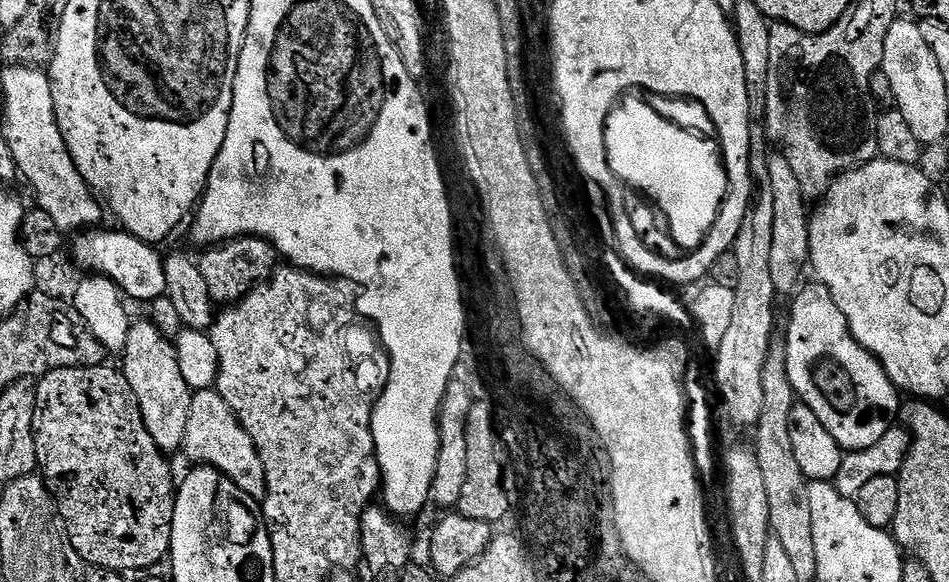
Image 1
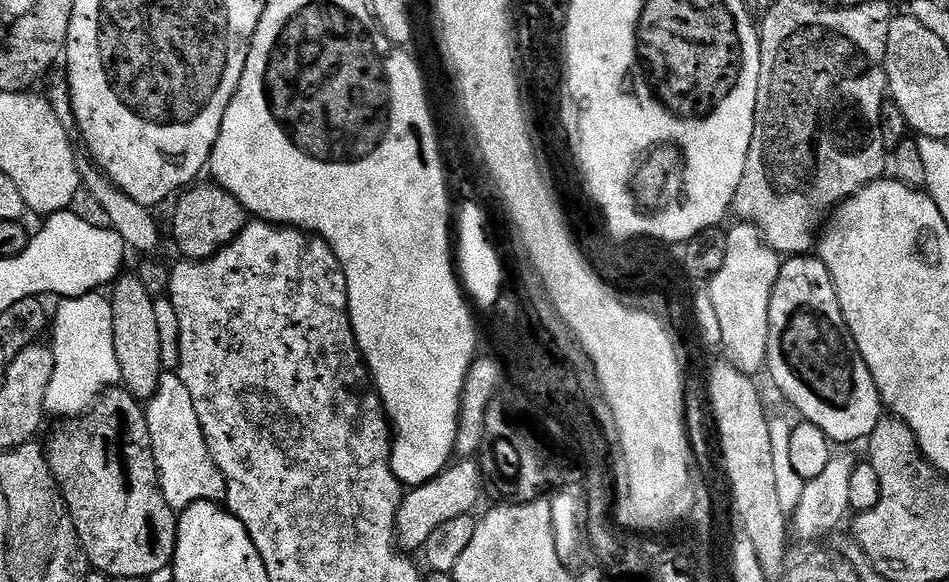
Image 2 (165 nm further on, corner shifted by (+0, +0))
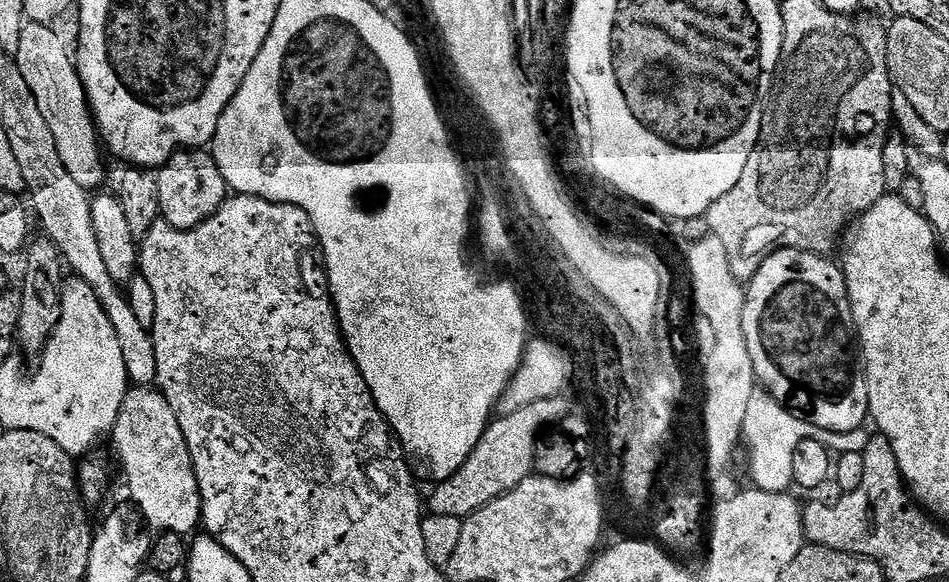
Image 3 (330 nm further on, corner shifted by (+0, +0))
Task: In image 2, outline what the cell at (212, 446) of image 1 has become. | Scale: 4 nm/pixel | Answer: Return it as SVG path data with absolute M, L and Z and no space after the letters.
M168 370L161 375L156 393L152 395L151 400L147 401L146 415L150 430L150 442L156 459L156 469L160 471L160 489L169 506L183 510L189 508L194 502L202 502L203 500L227 501L228 483L206 446L206 438L202 434L202 426L198 422L198 410L194 410L194 398L190 398L190 390L186 390L182 378L175 371Z

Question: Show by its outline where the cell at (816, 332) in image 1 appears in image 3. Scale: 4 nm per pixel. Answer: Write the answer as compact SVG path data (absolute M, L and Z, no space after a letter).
M780 248L770 253L760 261L758 274L747 281L744 293L744 313L742 314L742 330L746 334L746 347L750 349L750 362L754 362L756 379L762 385L763 391L772 395L781 406L790 412L807 418L813 429L824 432L844 432L850 434L856 428L864 428L868 415L868 379L864 376L864 369L858 363L856 323L852 317L852 307L848 297L848 287L844 277L844 269L839 263L831 264L829 257L815 252L803 252L797 248Z

